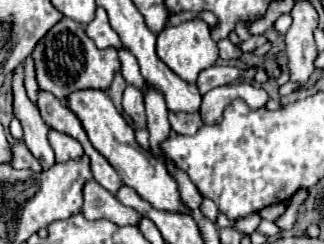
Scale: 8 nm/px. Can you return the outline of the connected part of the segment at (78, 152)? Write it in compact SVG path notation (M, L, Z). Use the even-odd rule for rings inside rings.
M50 130L48 140L50 140L50 146L56 154L56 164L62 164L62 162L68 162L68 160L80 160L84 156L80 142L76 142L68 134L60 134L56 130Z

